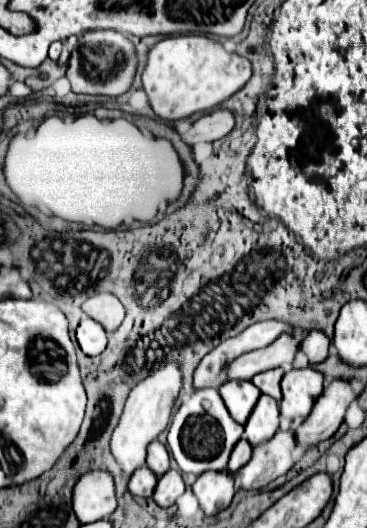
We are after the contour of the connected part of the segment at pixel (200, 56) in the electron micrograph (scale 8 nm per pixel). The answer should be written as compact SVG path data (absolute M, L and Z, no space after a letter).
M195 34L193 36L169 36L169 38L159 40L149 50L147 64L141 74L143 90L149 96L149 104L151 104L153 112L161 120L169 120L169 122L189 118L195 112L205 112L205 110L219 106L229 96L233 96L249 78L251 78L251 64L247 62L247 58L243 58L239 54L229 54L215 40L211 40L207 36L195 36Z

